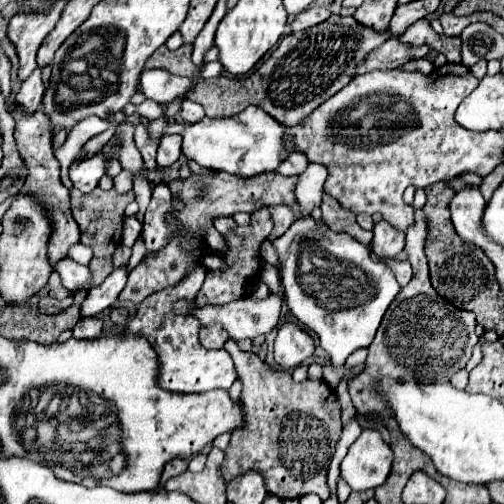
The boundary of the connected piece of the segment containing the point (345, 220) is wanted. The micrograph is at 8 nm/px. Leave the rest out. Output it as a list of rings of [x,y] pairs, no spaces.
[[[323,192],[323,200],[321,200],[322,219],[329,224],[333,230],[345,230],[349,232],[353,238],[357,238],[363,244],[371,244],[371,234],[365,232],[361,226],[357,226],[355,214],[351,210],[345,210],[331,194]]]

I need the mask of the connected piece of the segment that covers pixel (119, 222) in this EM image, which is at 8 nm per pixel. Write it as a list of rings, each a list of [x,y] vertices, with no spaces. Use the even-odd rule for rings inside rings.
[[[97,186],[97,188],[95,188],[93,192],[89,192],[89,194],[81,194],[77,188],[71,188],[71,190],[69,190],[69,196],[71,196],[71,210],[75,212],[73,218],[75,218],[75,222],[79,224],[81,234],[83,234],[83,240],[81,240],[81,242],[93,248],[93,260],[89,262],[89,268],[91,268],[91,272],[93,272],[93,282],[91,282],[91,286],[97,286],[97,284],[101,284],[101,282],[113,272],[111,256],[113,256],[117,244],[121,242],[125,206],[135,200],[135,192],[129,190],[129,192],[121,194],[121,192],[117,192],[115,188],[111,188],[111,190],[101,190],[101,188]]]

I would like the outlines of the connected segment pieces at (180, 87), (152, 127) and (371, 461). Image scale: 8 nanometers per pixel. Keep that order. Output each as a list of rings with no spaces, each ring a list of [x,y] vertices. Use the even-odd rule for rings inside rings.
[[[153,68],[153,70],[145,70],[141,74],[141,90],[147,98],[159,102],[159,104],[167,104],[177,96],[185,96],[185,92],[191,88],[191,80],[189,78],[179,78],[167,70],[161,68]]]
[[[159,118],[157,120],[148,120],[148,129],[150,132],[150,138],[161,138],[163,136],[164,129],[169,125],[168,120],[165,118]]]
[[[363,430],[349,446],[341,462],[341,478],[351,490],[369,490],[381,486],[391,470],[393,450],[377,430]]]

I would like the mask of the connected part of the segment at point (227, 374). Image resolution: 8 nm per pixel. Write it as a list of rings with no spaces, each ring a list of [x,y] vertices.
[[[197,266],[181,284],[175,288],[165,288],[159,292],[153,292],[149,298],[145,298],[139,304],[137,314],[129,320],[125,332],[135,332],[155,346],[159,358],[161,358],[161,372],[159,372],[159,384],[165,390],[171,392],[207,392],[213,388],[229,390],[231,384],[237,380],[237,370],[233,360],[229,358],[227,350],[207,350],[199,342],[199,328],[201,324],[191,314],[173,314],[171,306],[177,298],[193,300],[201,288],[205,278],[201,278],[201,266]]]

